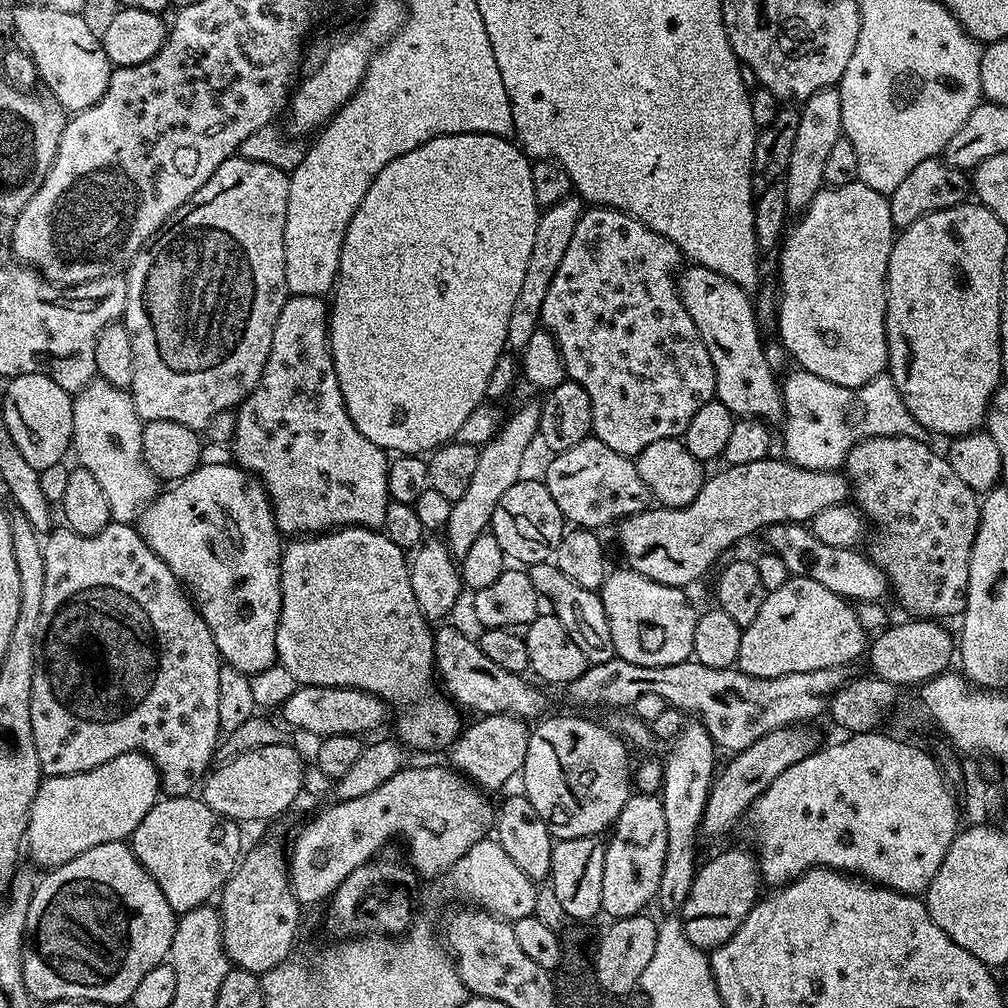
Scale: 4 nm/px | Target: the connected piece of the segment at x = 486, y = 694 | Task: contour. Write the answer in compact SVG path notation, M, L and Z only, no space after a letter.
M452 622L441 623L434 632L436 641L434 668L438 673L438 680L443 691L461 709L467 710L469 708L470 711L476 712L472 714L480 716L493 716L494 714L510 712L513 716L525 718L533 718L532 716L540 718L549 711L543 687L537 686L521 673L511 672L509 668L498 666L498 662L486 658L486 654L473 637L471 640L462 629L455 628L454 625L448 623Z

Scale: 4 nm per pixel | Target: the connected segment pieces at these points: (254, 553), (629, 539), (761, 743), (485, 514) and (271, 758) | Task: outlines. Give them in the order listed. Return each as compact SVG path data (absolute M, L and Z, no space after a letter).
M235 463L227 464L226 466L201 464L185 480L177 480L169 488L172 488L169 492L167 490L161 491L150 507L140 515L138 521L139 534L146 544L162 558L162 562L166 562L166 566L170 566L170 570L184 585L189 597L198 605L200 617L206 622L206 626L214 638L216 649L220 652L221 661L227 667L239 672L245 672L251 678L257 672L271 668L273 664L277 663L276 631L278 630L280 607L282 606L282 590L280 589L280 557L282 555L280 539L282 539L282 533L276 526L276 519L272 513L272 503L268 501L268 491L264 489L264 484L260 477L253 476L252 473L247 472Z
M765 458L731 465L729 472L716 472L705 479L698 498L681 508L649 506L643 512L627 516L619 521L615 529L616 540L624 551L627 567L632 571L662 582L666 586L687 589L688 584L700 580L712 568L712 563L727 550L731 544L744 540L747 536L759 533L772 524L804 524L811 522L826 506L845 503L850 496L850 481L843 471L823 472L806 470L783 458Z
M791 726L789 728L775 728L770 734L758 738L746 750L735 753L732 760L722 771L713 779L712 789L706 802L704 811L704 823L702 825L703 835L724 836L736 823L741 823L742 817L751 808L752 803L794 762L802 762L811 752L816 751L818 741L808 726Z
M537 403L526 404L520 407L509 419L503 421L499 427L496 437L489 443L483 445L480 449L480 454L477 463L477 469L474 470L474 475L470 478L470 487L462 498L456 500L451 508L450 518L447 520L447 526L444 529L445 543L448 550L456 561L464 560L466 553L470 550L474 542L490 525L493 512L496 509L497 503L501 500L502 495L506 494L510 487L517 483L523 475L522 466L526 452L532 442L535 441L540 427L540 407Z
M288 742L280 745L263 745L261 748L252 748L244 753L238 753L231 760L217 763L202 781L204 804L210 806L210 810L237 822L272 820L275 816L282 815L296 799L301 799L304 787L306 764L305 761L300 761L299 750L291 746L292 744Z

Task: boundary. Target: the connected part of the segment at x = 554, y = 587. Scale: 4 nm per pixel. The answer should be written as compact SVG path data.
M552 562L531 565L530 575L541 597L545 601L552 600L551 611L562 622L562 626L566 626L566 634L574 638L578 650L582 650L589 664L601 664L617 659L614 638L610 638L610 622L606 618L599 591L578 586L578 582L571 580Z

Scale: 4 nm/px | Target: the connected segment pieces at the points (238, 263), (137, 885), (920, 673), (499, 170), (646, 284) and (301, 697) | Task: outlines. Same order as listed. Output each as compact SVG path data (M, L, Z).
M239 154L230 157L226 162L222 162L222 166L218 166L218 170L214 170L214 174L210 174L208 181L185 204L178 206L178 210L174 210L174 214L168 216L168 221L161 226L154 239L145 244L132 259L126 272L128 289L122 323L130 334L130 350L134 354L134 378L130 391L141 420L182 422L182 426L204 430L216 415L217 419L221 414L235 409L260 385L274 338L274 326L278 322L278 314L282 314L282 306L290 295L286 286L284 261L288 177L289 173L266 162L256 162Z
M124 840L94 846L45 876L48 877L36 885L28 911L24 949L26 990L36 1002L93 1000L105 1006L127 1005L142 977L169 959L178 913L166 902L166 894L162 894L158 882L150 878Z
M923 618L905 619L905 624L893 623L883 629L875 637L876 640L867 645L866 661L870 667L871 675L877 676L880 680L885 680L897 686L903 684L923 685L936 676L949 671L951 662L954 660L954 636L943 628L943 623L936 620L926 620Z
M467 132L466 134L454 134L453 136L439 136L422 146L418 146L414 150L410 150L410 154L402 154L402 158L394 158L394 162L387 164L374 178L370 190L366 190L366 198L362 198L362 206L358 206L354 218L348 224L346 238L342 242L340 274L336 277L334 295L331 297L333 300L330 300L328 343L332 349L332 361L334 362L334 370L338 378L338 386L342 390L344 405L354 422L354 426L358 426L358 430L363 436L370 438L370 442L374 442L374 446L384 449L385 452L389 454L431 453L433 450L449 443L455 437L458 426L462 426L462 422L466 422L466 418L470 418L470 414L474 414L474 410L479 404L485 403L488 396L488 383L494 371L494 366L499 361L500 356L506 352L510 310L514 310L514 302L518 302L518 290L522 290L522 278L526 278L526 262L530 262L530 249L534 246L534 230L538 223L538 205L534 196L534 185L531 182L531 170L532 164L529 157L511 139L502 136L491 136L485 132Z
M592 206L581 211L580 221L574 226L574 235L570 238L570 246L566 246L566 255L558 265L558 274L554 274L554 282L550 282L550 290L546 290L546 302L542 302L540 324L543 331L552 333L552 337L556 339L567 379L573 380L578 386L582 386L582 390L586 390L586 394L590 394L591 435L606 442L610 450L629 458L634 458L642 449L650 446L650 442L683 437L686 426L690 426L690 418L694 418L694 414L698 414L698 410L702 410L702 406L706 406L706 402L713 400L716 395L716 375L714 362L710 362L710 350L706 350L706 342L702 342L702 334L698 334L698 326L694 326L694 318L690 318L680 297L676 277L682 268L680 260L682 261L680 248L674 246L670 238L638 222L638 218L617 208Z
M322 686L297 687L290 698L282 702L284 708L283 723L289 729L297 728L300 732L309 732L315 738L326 736L358 736L372 732L384 720L386 705L380 697L363 692L360 688L323 688Z

